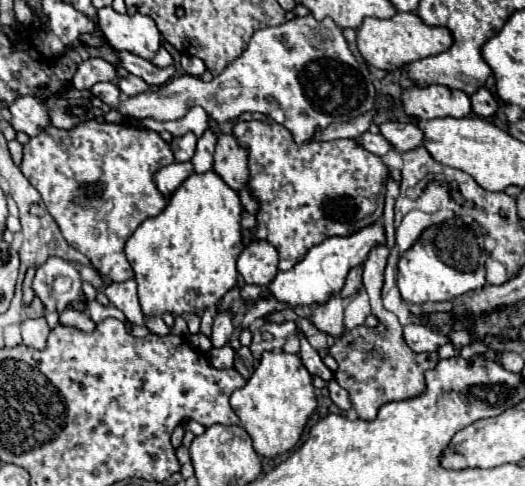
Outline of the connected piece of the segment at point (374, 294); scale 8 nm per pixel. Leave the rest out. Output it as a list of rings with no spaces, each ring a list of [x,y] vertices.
[[[376,245],[366,261],[364,261],[364,289],[370,297],[372,311],[376,311],[376,319],[380,325],[366,327],[358,325],[346,335],[338,337],[330,347],[328,353],[338,361],[338,371],[334,373],[336,381],[350,393],[352,409],[356,409],[358,417],[364,421],[372,421],[378,409],[388,401],[402,401],[416,395],[422,395],[426,389],[424,373],[438,363],[438,353],[414,353],[406,341],[402,341],[402,325],[398,317],[382,307],[382,275],[388,259],[388,245]]]

